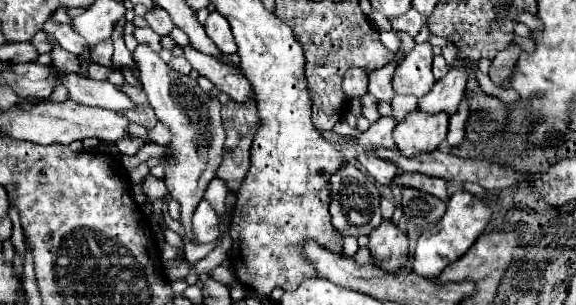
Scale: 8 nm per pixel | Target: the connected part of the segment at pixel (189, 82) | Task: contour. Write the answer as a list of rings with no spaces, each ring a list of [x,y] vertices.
[[[137,45],[135,61],[139,63],[139,79],[143,83],[143,89],[149,97],[149,105],[153,107],[157,119],[165,123],[171,129],[171,141],[165,145],[169,149],[169,155],[175,163],[163,163],[165,169],[165,185],[171,195],[181,205],[181,217],[179,223],[185,229],[185,237],[195,243],[193,229],[191,229],[191,217],[197,209],[199,201],[205,195],[207,185],[215,179],[217,167],[223,157],[223,143],[225,143],[225,131],[221,123],[221,103],[199,87],[195,79],[189,75],[181,75],[167,67],[167,63],[161,61],[161,57],[149,49],[149,45]]]

